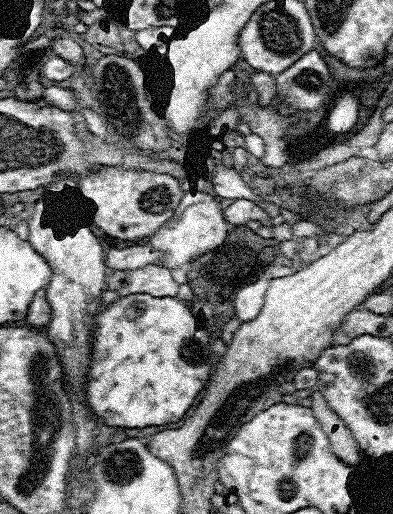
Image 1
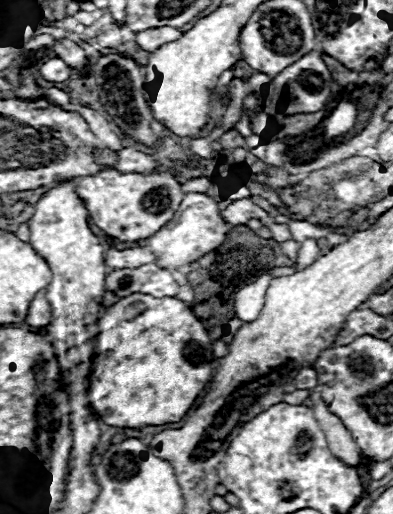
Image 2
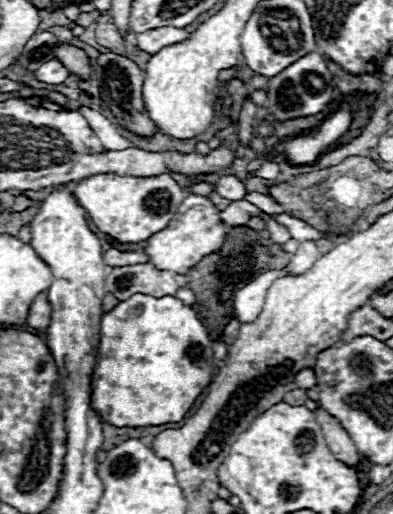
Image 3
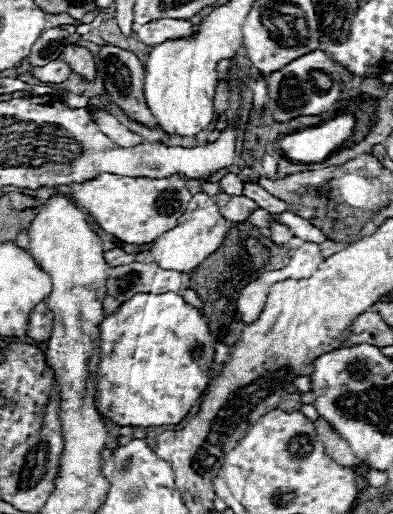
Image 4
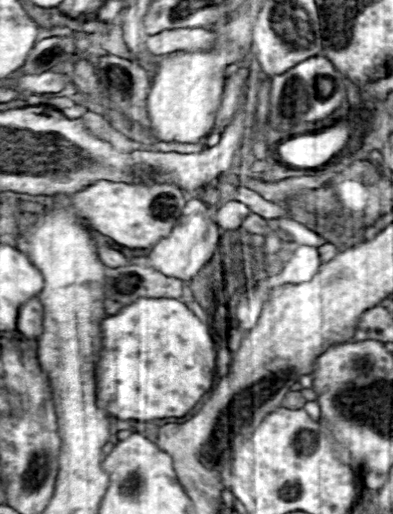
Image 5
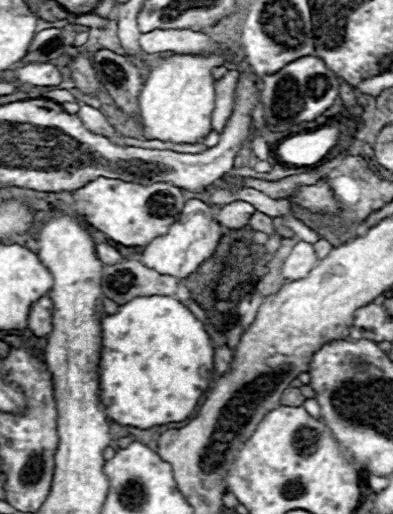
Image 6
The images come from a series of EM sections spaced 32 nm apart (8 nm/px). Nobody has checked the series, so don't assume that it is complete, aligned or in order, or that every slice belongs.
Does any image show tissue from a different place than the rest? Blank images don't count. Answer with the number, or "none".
none

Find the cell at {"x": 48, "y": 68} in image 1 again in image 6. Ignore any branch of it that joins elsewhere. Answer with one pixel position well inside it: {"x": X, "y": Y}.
{"x": 33, "y": 75}

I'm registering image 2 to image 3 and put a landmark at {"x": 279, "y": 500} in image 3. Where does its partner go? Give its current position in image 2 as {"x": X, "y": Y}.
{"x": 279, "y": 500}

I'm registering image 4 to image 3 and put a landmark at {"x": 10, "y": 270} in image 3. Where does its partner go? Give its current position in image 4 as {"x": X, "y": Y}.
{"x": 8, "y": 277}

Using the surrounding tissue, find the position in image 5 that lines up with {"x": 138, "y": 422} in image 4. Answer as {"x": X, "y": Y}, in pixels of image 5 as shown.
{"x": 137, "y": 416}

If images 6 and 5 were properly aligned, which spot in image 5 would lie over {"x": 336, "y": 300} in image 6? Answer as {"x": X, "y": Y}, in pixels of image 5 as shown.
{"x": 343, "y": 303}

